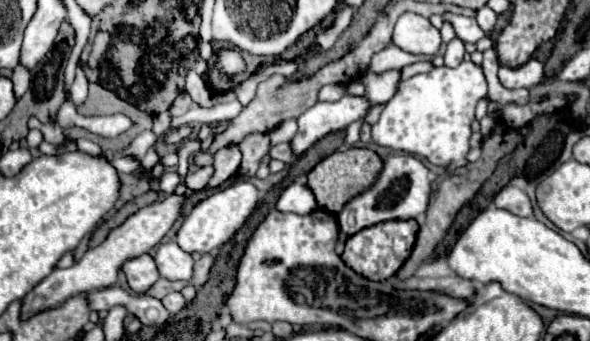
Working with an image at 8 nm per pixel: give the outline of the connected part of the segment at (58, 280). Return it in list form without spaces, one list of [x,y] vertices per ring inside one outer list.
[[[168,195],[164,201],[140,209],[138,213],[130,215],[120,227],[112,229],[104,243],[100,243],[94,249],[88,249],[84,253],[84,257],[80,261],[76,261],[72,267],[68,267],[68,269],[58,269],[56,267],[40,285],[36,285],[22,299],[20,319],[30,319],[30,317],[34,317],[40,311],[56,309],[56,307],[60,307],[64,301],[68,301],[74,295],[80,295],[80,293],[88,293],[88,291],[94,291],[94,289],[104,289],[104,287],[114,285],[116,279],[118,279],[120,267],[128,259],[134,259],[138,255],[148,253],[172,229],[172,225],[180,219],[182,203],[184,203],[184,197],[180,197],[180,195]]]

